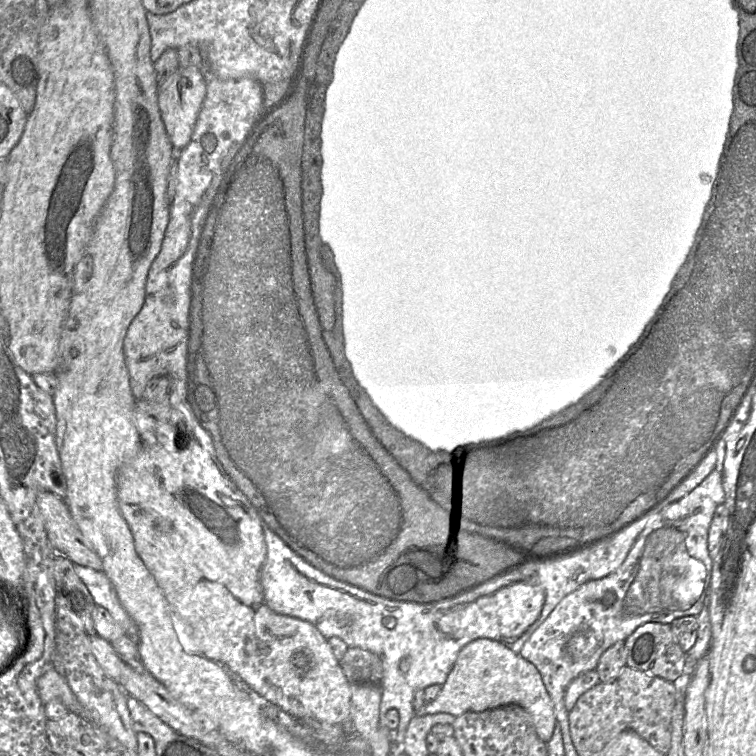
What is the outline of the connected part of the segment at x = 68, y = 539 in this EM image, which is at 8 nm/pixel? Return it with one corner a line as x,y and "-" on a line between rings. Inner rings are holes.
40,492
36,505
53,550
74,564
102,571
100,557
85,543
65,500
50,492

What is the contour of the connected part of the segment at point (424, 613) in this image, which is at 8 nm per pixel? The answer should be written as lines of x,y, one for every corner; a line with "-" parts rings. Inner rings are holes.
712,448
662,502
609,537
555,556
528,557
521,564
485,582
454,596
427,604
390,600
325,575
290,549
262,518
258,517
266,545
265,561
260,572
263,602
278,614
309,622
326,639
337,637
347,645
347,648
355,647
367,650
378,657
383,669
383,677
379,683
381,687
379,725
385,712
390,709
398,712
399,723
396,729
390,731
390,741
397,745
402,754
402,743
406,729
415,716
413,698
416,692
423,691
424,688
431,685
442,686
455,658
465,645
475,639
487,638
500,642
514,653
519,654
531,634
566,595
588,581
603,578
614,572
624,562
641,532
651,525
667,507
696,488
714,470
716,461
717,455
-
401,659
407,659
409,662
409,669
406,672
402,672
398,668

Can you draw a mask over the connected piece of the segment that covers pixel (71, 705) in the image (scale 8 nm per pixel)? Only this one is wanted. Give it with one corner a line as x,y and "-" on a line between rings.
54,669
39,677
37,689
44,704
50,701
59,701
71,713
79,715
82,711
82,706
71,690
66,677

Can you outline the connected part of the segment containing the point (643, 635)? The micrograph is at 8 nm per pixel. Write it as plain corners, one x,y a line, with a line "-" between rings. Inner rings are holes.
649,622
639,626
626,640
626,666
660,677
669,682
686,673
687,653
682,650
672,633
670,624

